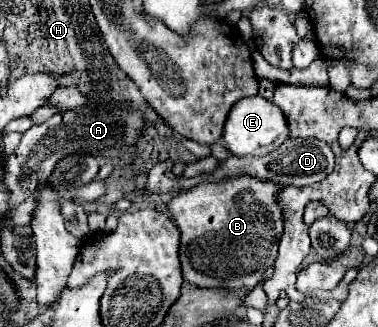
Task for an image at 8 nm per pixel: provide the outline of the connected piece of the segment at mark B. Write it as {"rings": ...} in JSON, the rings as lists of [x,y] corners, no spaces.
{"rings":[[[223,177],[221,181],[201,181],[199,185],[181,191],[171,203],[169,213],[181,231],[181,267],[183,277],[195,287],[255,287],[265,269],[277,259],[277,245],[283,233],[281,205],[277,205],[279,185],[261,181],[257,177]]]}

